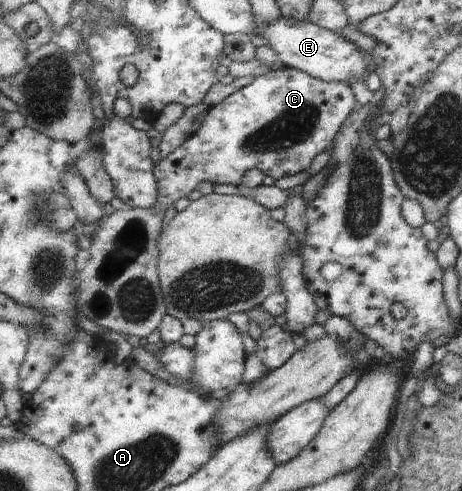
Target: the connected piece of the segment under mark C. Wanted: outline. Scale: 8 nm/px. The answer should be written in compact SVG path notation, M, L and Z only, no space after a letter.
M278 66L268 74L256 77L250 85L240 88L212 107L200 130L177 151L156 165L159 206L173 207L178 199L188 199L203 182L239 186L251 170L258 169L275 180L306 172L314 163L316 155L320 155L332 145L332 141L342 129L342 123L351 117L354 107L356 97L352 87L346 82L320 80L289 66Z

